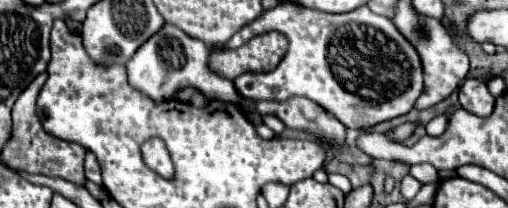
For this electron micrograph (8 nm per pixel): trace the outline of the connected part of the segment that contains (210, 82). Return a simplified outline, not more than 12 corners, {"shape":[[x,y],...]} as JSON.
{"shape":[[165,23],[127,61],[129,85],[171,99],[195,87],[239,103],[209,69],[207,45]]}

